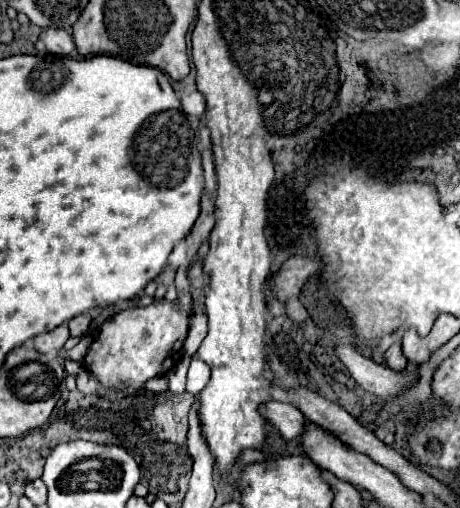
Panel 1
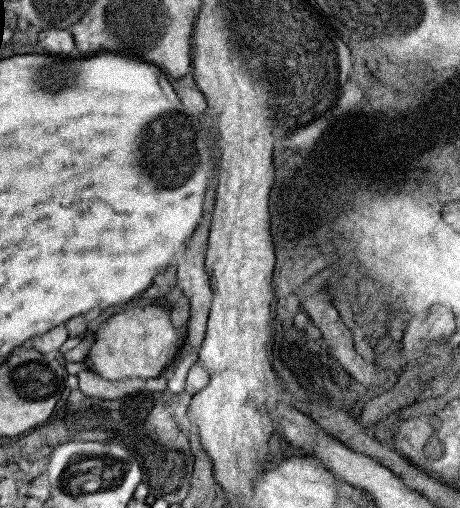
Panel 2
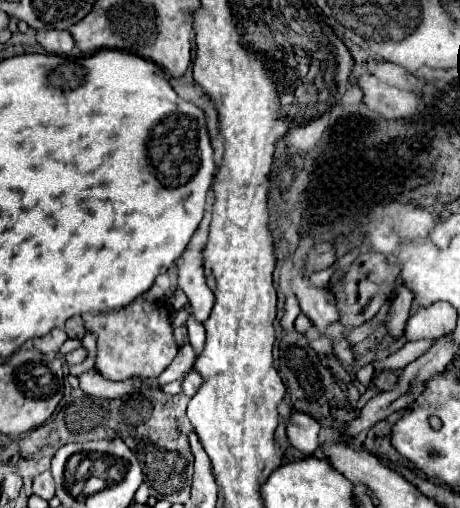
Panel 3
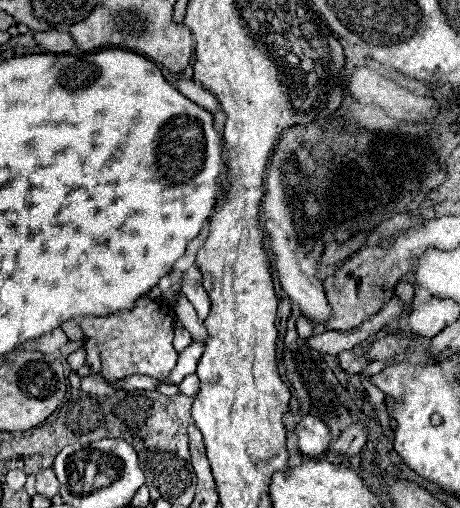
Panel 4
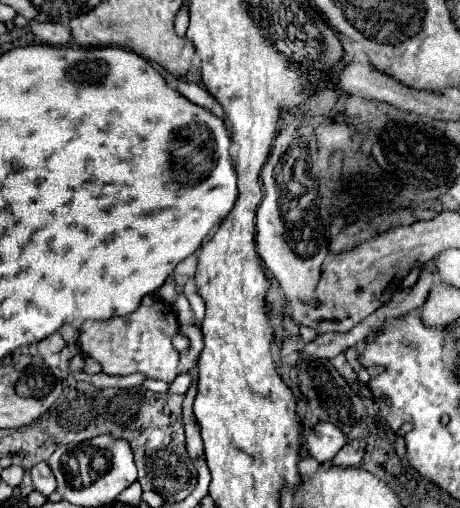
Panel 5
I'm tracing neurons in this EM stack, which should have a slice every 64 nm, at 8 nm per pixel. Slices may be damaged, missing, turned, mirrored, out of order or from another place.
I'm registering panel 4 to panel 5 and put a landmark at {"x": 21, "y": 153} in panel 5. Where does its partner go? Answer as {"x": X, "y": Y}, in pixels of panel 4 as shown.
{"x": 27, "y": 160}

